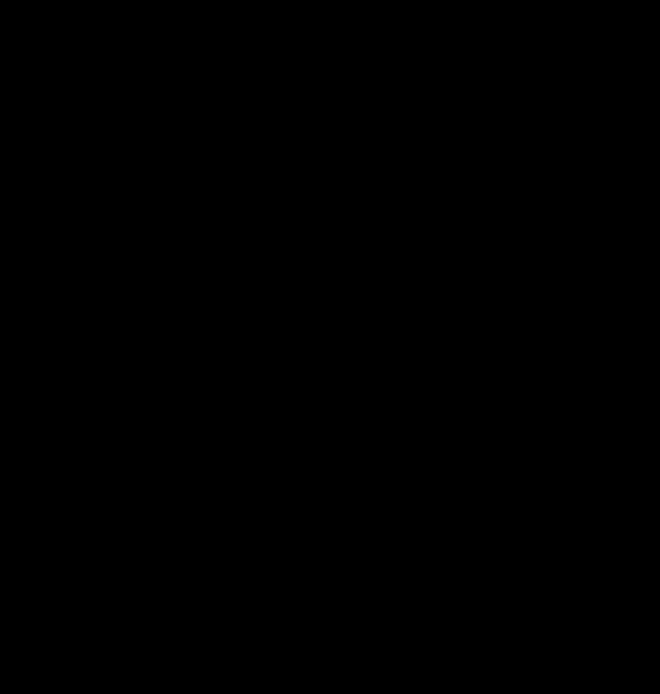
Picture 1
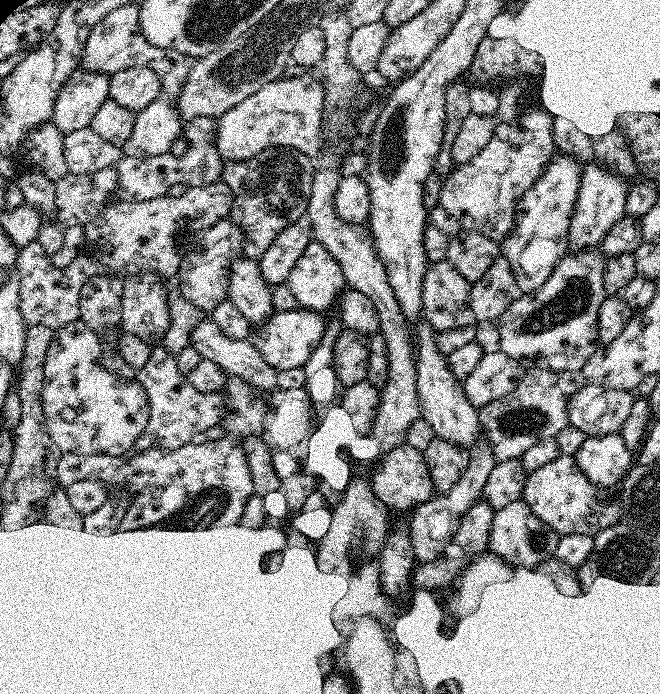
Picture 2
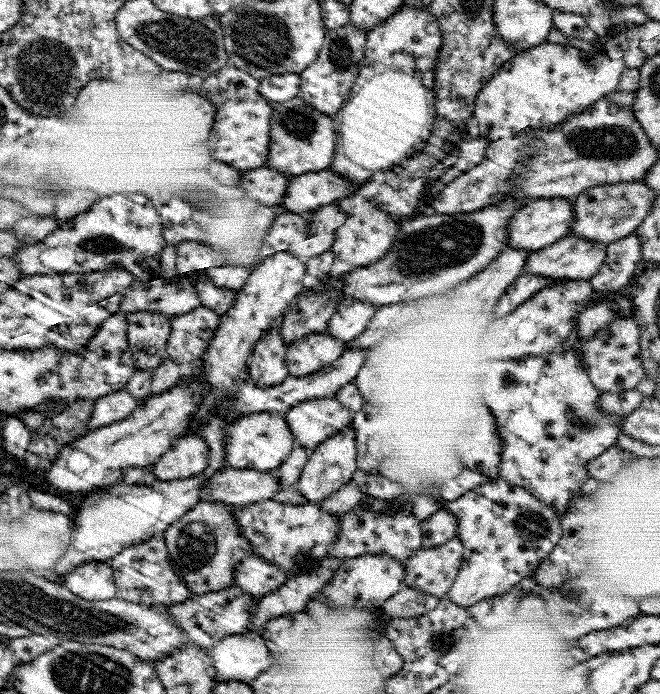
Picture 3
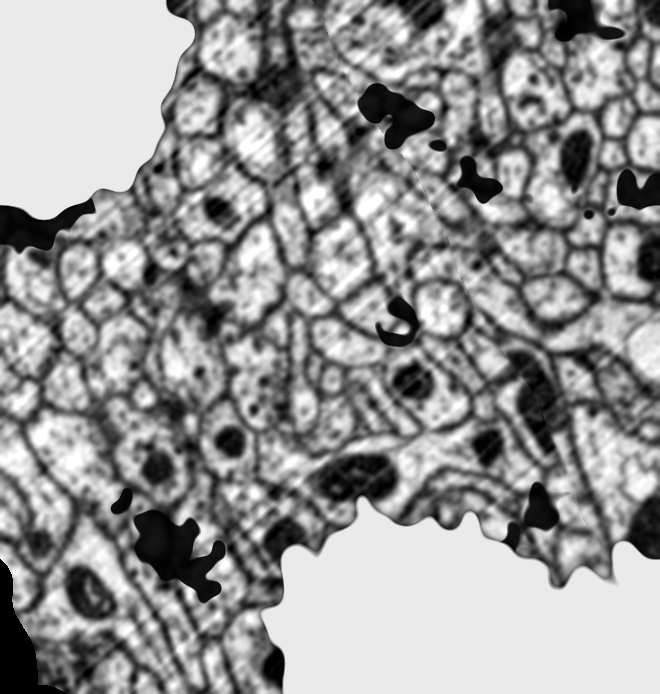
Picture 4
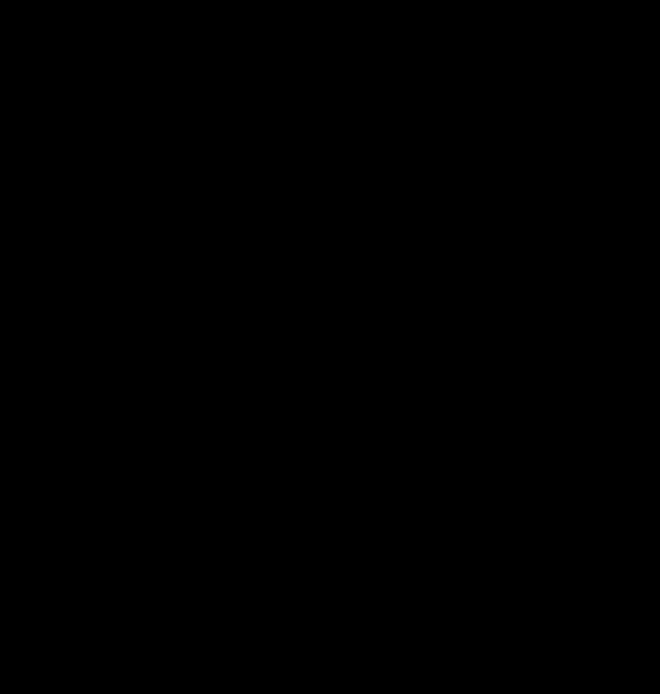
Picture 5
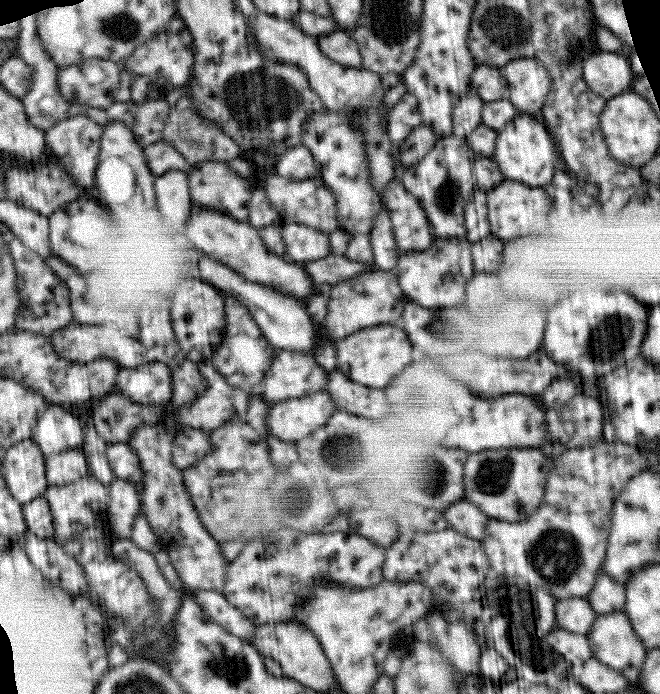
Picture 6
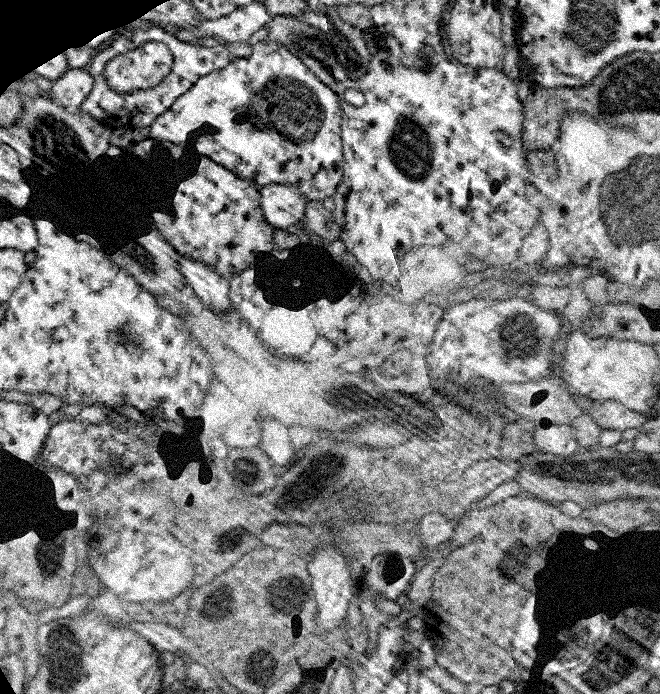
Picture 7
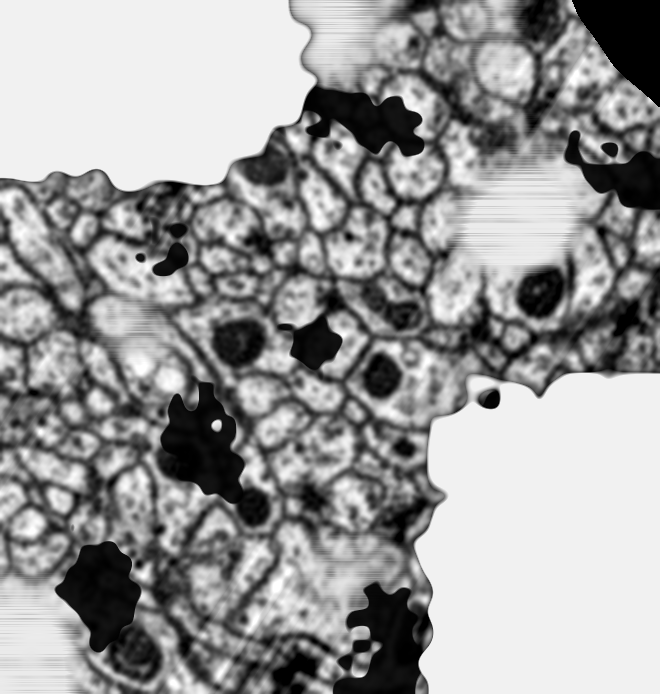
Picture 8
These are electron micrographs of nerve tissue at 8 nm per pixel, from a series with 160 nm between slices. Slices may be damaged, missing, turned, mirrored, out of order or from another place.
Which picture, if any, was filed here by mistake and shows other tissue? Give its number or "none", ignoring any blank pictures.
7

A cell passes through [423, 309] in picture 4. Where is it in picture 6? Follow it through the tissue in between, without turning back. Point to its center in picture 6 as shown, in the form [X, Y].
[373, 357]

